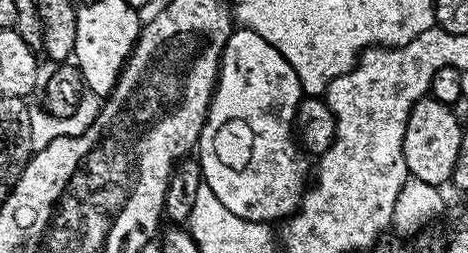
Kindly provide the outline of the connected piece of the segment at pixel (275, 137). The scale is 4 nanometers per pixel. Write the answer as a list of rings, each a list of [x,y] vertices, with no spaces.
[[[231,30],[230,40],[222,50],[218,85],[214,88],[214,97],[210,101],[196,148],[204,186],[216,193],[220,205],[224,205],[228,213],[236,213],[236,217],[246,219],[249,223],[274,225],[274,222],[277,224],[289,219],[301,205],[308,190],[308,176],[312,171],[311,160],[310,163],[306,160],[307,152],[296,138],[298,102],[302,98],[304,92],[300,77],[296,77],[296,69],[288,65],[286,58],[276,48],[268,45],[268,41],[264,41],[264,37],[255,31]]]

